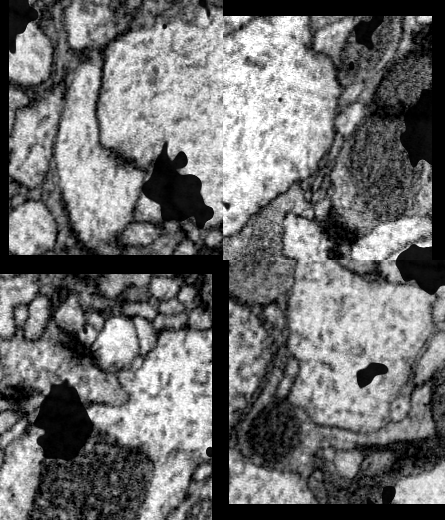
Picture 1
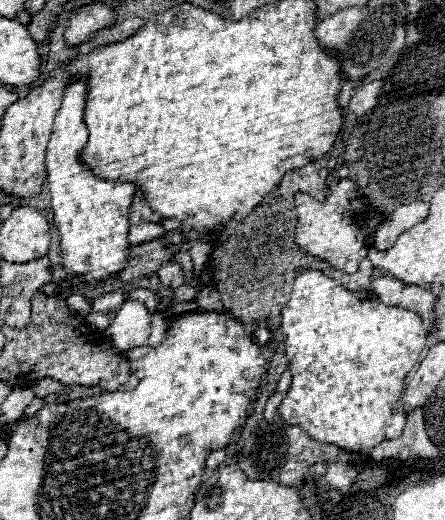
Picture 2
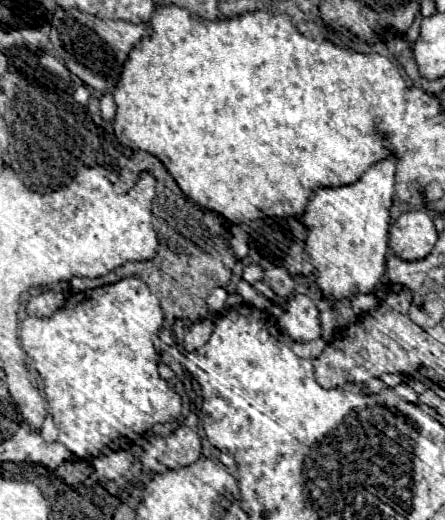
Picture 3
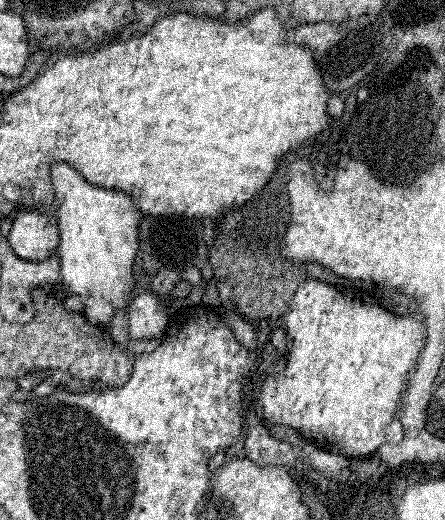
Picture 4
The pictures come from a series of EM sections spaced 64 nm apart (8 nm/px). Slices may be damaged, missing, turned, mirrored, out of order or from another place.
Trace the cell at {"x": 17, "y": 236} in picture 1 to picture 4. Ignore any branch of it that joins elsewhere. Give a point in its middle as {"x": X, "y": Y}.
{"x": 35, "y": 237}

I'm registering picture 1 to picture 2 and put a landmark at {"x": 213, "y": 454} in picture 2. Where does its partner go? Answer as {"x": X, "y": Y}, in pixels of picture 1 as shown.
{"x": 202, "y": 467}

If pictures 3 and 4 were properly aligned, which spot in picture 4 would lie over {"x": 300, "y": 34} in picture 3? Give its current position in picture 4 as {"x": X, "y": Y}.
{"x": 144, "y": 34}

